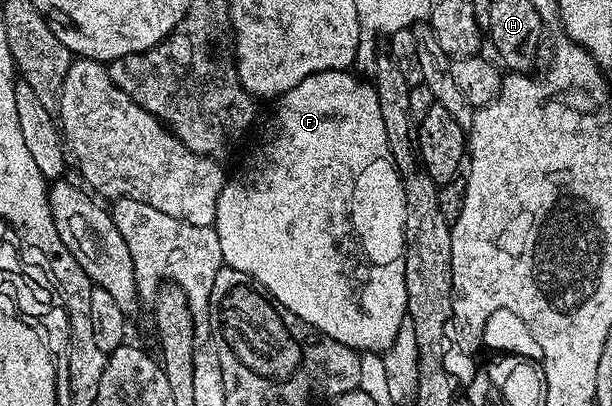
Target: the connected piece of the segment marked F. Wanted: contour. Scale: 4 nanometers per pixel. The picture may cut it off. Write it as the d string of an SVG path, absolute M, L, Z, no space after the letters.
M348 70L324 71L315 73L295 89L280 96L276 104L277 112L273 115L273 136L269 143L261 147L261 152L246 165L245 171L237 176L226 178L223 189L219 193L219 201L215 209L213 230L219 237L222 264L231 269L239 269L239 273L247 273L267 288L276 299L291 313L303 317L317 330L327 333L335 341L345 343L358 353L384 353L396 339L396 333L407 316L407 281L405 280L405 198L403 185L393 163L391 149L387 145L387 132L383 130L383 116L379 114L379 97L372 82L356 79Z

